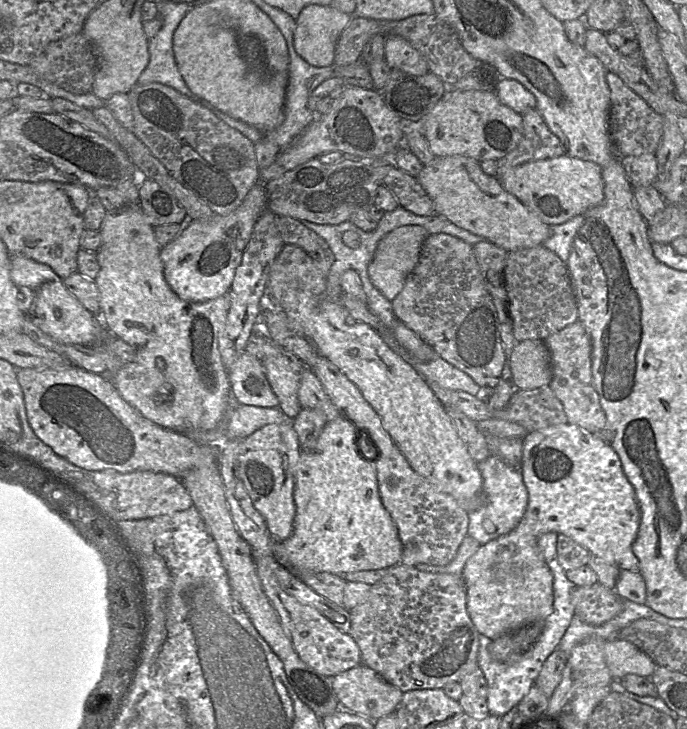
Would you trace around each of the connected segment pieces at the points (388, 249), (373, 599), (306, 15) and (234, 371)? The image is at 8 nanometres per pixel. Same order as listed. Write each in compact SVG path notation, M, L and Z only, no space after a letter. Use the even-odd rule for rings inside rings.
M405 225L393 229L379 241L368 266L368 275L372 284L391 302L402 291L407 276L418 263L422 244L428 235L421 226Z
M402 563L386 569L386 574L376 584L371 586L366 599L349 611L351 629L349 635L357 643L361 652L361 663L371 668L388 683L398 688L402 693L414 690L444 689L447 684L457 682L478 667L479 633L474 627L466 609L466 587L461 575L447 573L430 573L419 570L414 566L407 566Z
M330 5L306 6L296 19L296 52L310 65L333 65L337 40L352 19L352 15Z
M244 352L230 367L228 375L233 401L263 408L279 406L261 361L251 354Z

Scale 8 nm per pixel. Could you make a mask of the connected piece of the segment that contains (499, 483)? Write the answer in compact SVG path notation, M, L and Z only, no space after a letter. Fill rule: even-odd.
M489 456L478 463L483 478L484 503L476 510L468 513L469 525L467 535L477 540L481 545L495 540L501 535L512 531L523 518L528 504L528 492L523 481L520 468L515 468L496 456ZM488 520L495 526L493 533L487 533L483 527Z

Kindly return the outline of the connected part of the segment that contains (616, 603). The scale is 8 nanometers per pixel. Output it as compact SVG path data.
M600 584L591 586L573 587L571 602L574 607L574 615L590 626L601 626L617 616L623 609L621 597Z

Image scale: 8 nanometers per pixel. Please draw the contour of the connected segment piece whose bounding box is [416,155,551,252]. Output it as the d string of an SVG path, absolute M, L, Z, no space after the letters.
M436 156L424 165L416 179L434 203L436 213L456 226L465 229L503 248L507 252L543 245L550 236L550 225L544 223L519 199L509 193L497 179L483 172L480 163L466 156Z

